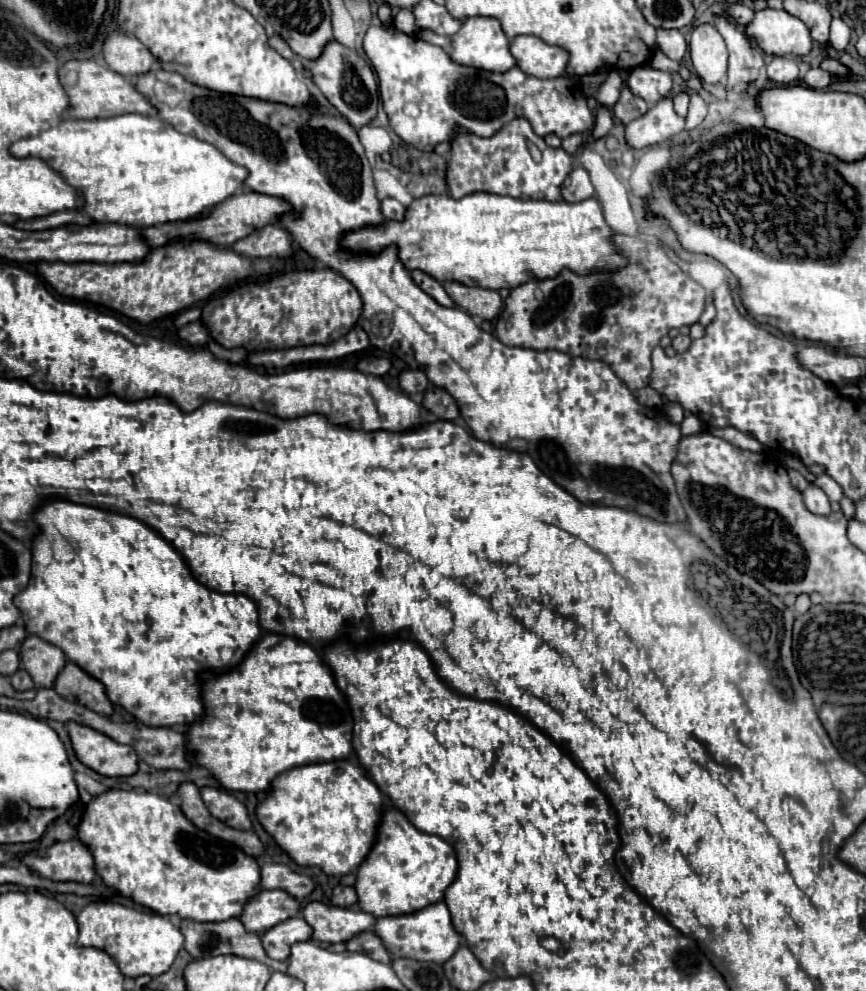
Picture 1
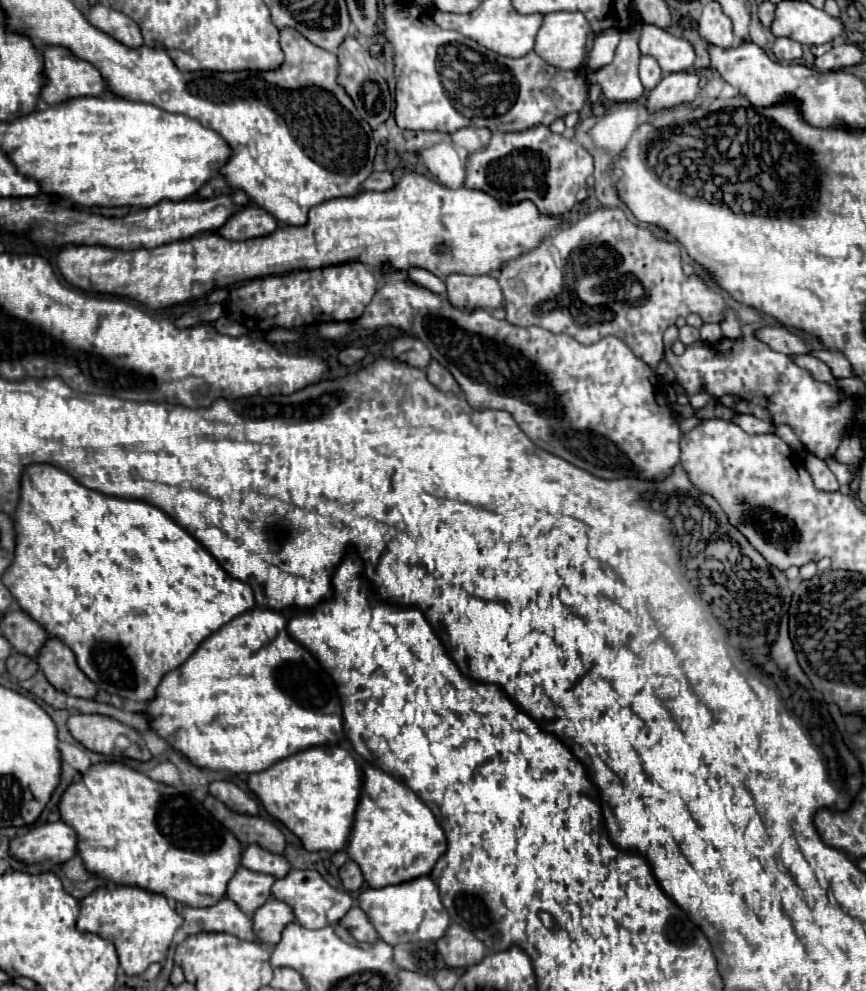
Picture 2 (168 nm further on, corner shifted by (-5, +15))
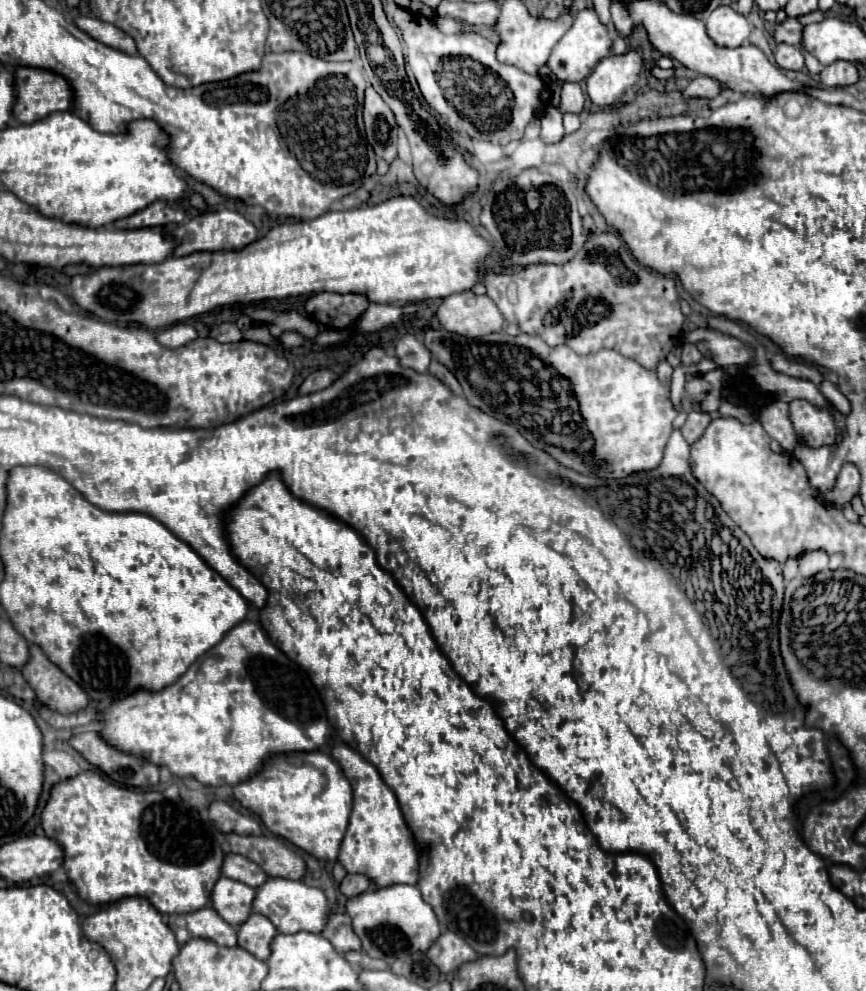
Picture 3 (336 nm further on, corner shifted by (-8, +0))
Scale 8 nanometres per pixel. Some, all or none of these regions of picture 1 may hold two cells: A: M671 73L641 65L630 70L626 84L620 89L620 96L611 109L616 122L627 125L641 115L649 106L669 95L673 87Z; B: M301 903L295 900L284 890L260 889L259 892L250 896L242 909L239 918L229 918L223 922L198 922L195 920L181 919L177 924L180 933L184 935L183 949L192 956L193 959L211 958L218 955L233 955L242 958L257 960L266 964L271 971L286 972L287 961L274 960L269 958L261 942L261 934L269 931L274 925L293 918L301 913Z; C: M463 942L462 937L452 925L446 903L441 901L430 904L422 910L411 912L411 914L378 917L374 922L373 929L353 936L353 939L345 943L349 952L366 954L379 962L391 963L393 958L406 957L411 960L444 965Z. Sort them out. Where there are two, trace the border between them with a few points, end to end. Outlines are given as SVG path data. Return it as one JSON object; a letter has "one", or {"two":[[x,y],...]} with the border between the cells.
{"A":{"two":[[627,84],[627,87],[634,94],[641,97],[649,105]]},"B":{"two":[[239,918],[241,924],[248,931],[253,931],[260,935]]},"C":{"two":[[373,929],[372,931],[384,945],[391,958]]}}

